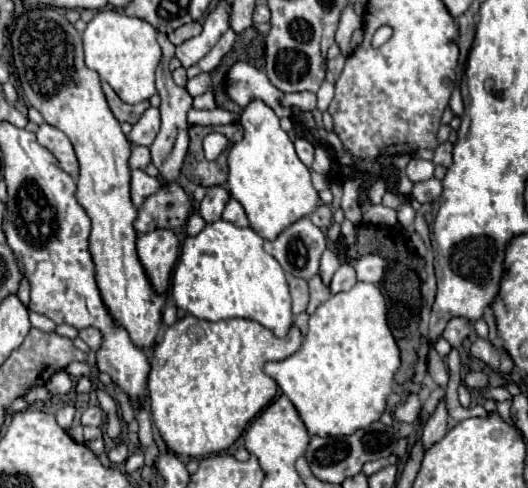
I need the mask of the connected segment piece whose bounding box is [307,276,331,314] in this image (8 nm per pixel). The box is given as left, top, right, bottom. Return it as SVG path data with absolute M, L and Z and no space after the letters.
M313 276L313 278L309 280L309 294L311 294L311 300L309 300L309 306L307 306L307 314L313 314L315 308L317 308L319 304L323 304L323 302L331 296L329 288L321 282L319 276Z

